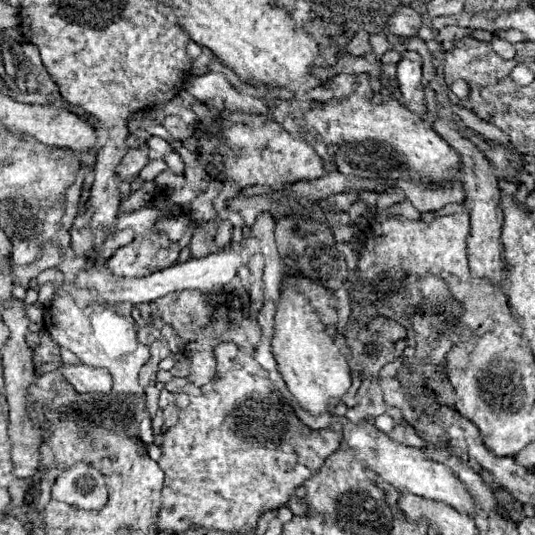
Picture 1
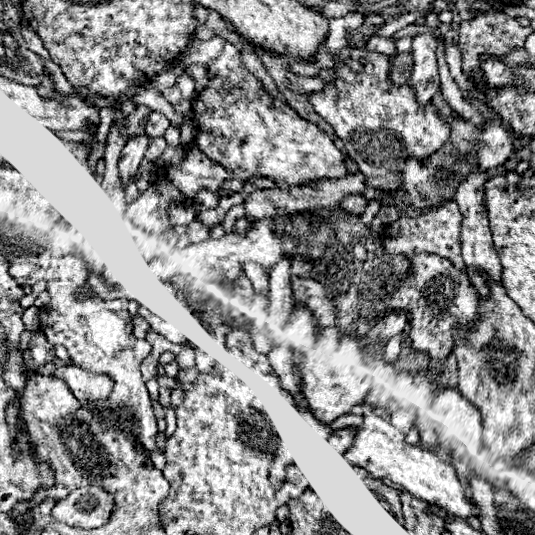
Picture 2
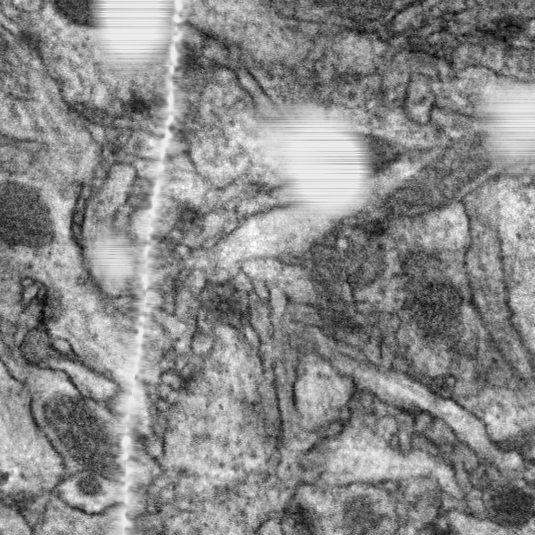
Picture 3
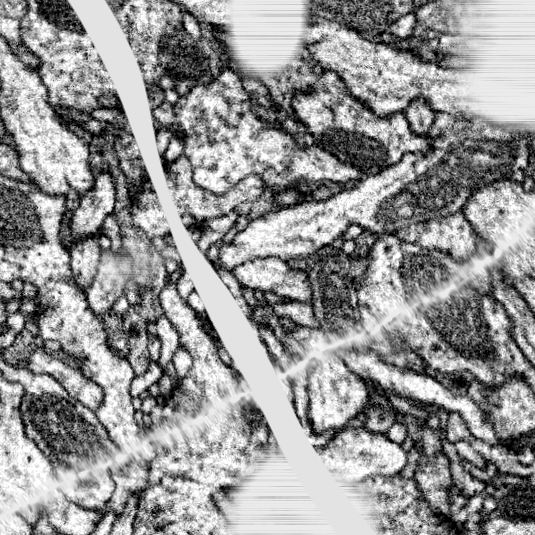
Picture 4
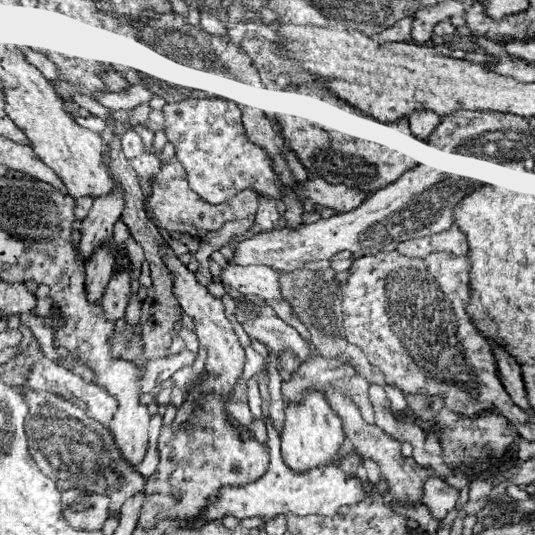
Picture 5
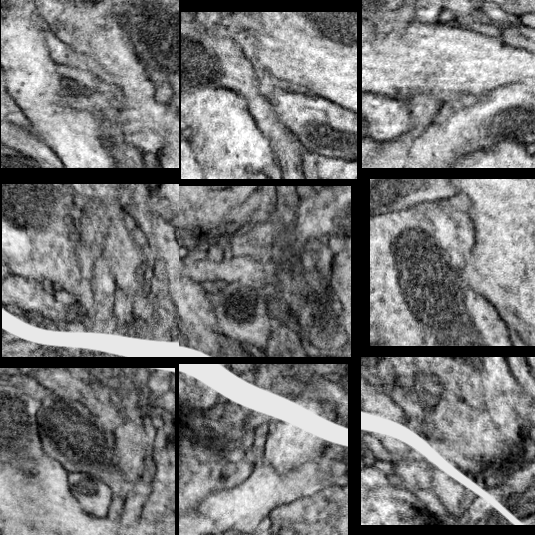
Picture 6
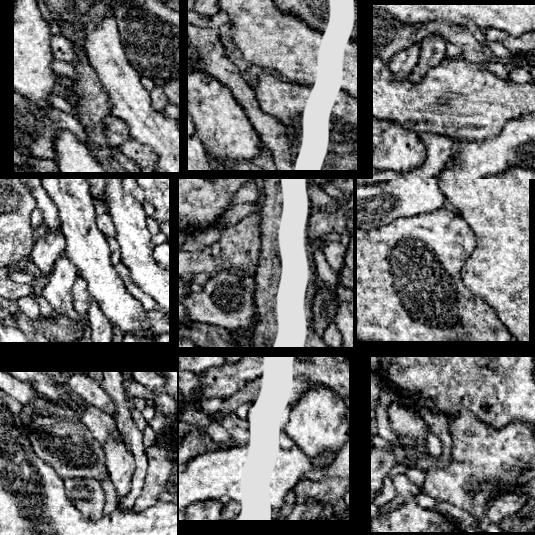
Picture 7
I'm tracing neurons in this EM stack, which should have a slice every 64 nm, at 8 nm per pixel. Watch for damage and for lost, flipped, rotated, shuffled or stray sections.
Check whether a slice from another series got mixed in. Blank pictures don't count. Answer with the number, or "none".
none

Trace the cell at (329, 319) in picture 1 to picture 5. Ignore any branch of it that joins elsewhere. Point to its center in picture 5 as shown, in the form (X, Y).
(260, 280)

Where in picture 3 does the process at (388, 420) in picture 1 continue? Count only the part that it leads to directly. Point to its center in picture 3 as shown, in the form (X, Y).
(387, 427)

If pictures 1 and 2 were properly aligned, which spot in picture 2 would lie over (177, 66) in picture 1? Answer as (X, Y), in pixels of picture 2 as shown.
(182, 30)

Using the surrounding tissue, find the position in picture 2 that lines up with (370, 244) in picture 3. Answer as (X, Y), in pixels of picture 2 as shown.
(382, 251)

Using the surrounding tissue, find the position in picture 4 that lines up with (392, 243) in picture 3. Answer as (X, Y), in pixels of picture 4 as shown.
(398, 245)

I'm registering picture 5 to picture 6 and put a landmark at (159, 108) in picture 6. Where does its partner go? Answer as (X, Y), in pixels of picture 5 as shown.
(149, 134)

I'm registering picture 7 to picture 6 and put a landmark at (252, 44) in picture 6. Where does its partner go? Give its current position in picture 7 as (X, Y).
(239, 33)

